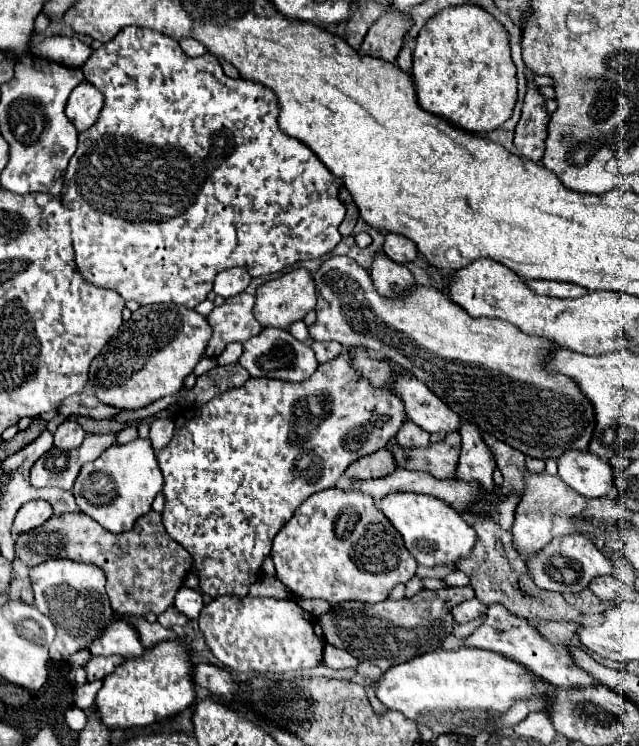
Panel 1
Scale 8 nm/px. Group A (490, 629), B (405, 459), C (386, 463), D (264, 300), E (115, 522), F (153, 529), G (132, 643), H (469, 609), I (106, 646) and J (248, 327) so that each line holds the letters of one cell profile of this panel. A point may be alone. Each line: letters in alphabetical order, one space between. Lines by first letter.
A
B
C
D
E
F
G I
H
J

